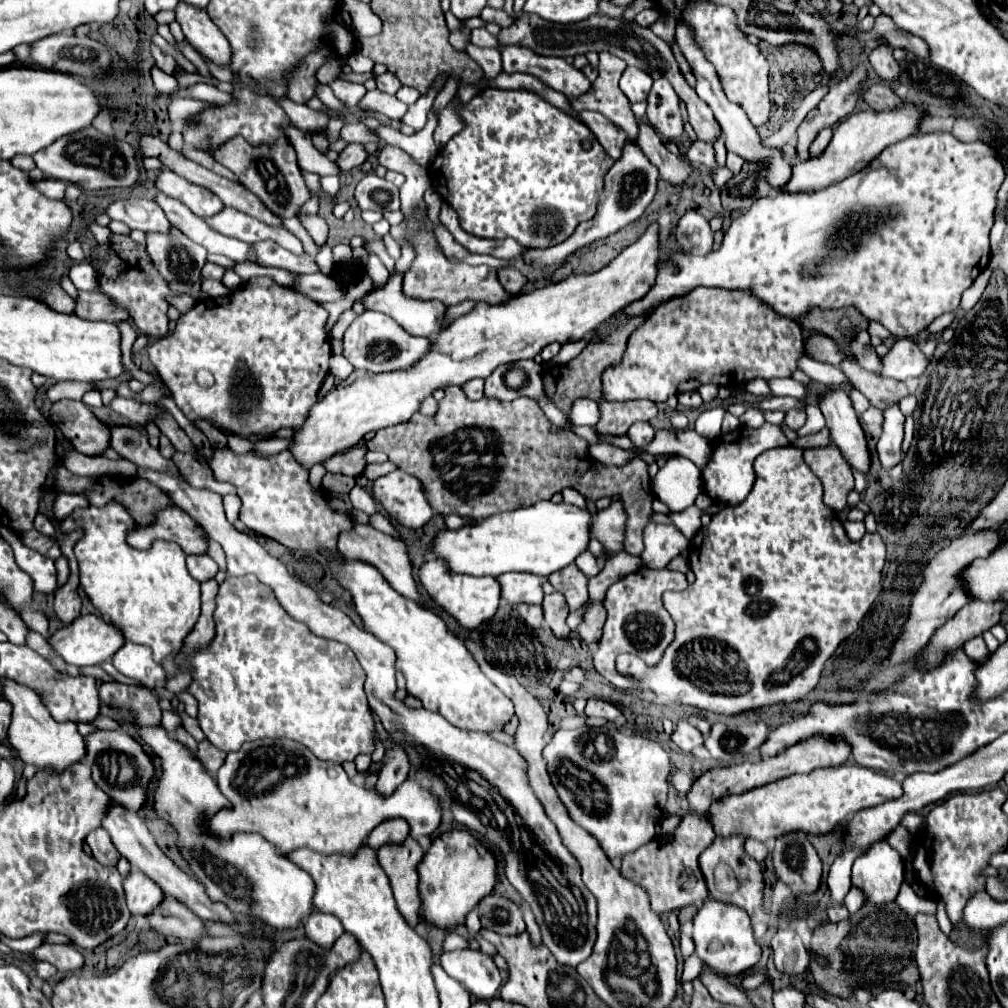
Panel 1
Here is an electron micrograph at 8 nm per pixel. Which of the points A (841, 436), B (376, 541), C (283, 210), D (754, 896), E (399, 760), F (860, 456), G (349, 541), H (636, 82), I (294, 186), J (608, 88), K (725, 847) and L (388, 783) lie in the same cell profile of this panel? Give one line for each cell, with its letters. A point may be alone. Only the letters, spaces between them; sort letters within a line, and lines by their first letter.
A F
B G
C I
D K
E L
H
J

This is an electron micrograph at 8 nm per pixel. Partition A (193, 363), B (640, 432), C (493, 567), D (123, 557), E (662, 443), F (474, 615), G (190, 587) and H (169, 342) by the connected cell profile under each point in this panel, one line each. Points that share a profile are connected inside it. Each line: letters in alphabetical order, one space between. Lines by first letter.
A H
B
C
D G
E
F

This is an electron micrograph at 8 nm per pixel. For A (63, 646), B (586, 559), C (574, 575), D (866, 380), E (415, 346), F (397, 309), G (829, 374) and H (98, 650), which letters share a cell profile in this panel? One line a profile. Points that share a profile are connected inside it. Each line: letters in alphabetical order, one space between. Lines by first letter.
A H
B
C
D
E
F
G

